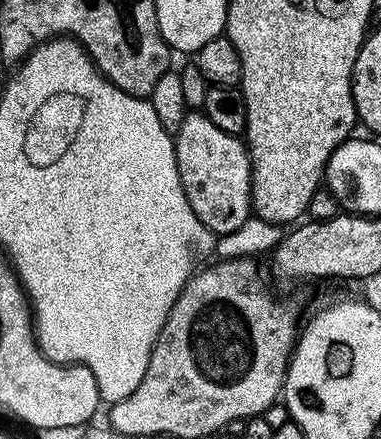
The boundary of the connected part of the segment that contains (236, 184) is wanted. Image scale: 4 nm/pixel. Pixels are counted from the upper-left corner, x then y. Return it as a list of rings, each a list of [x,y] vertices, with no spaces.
[[[190,112],[174,135],[182,188],[194,216],[213,235],[234,232],[252,210],[252,165],[247,145],[237,135],[222,132],[203,112]]]

